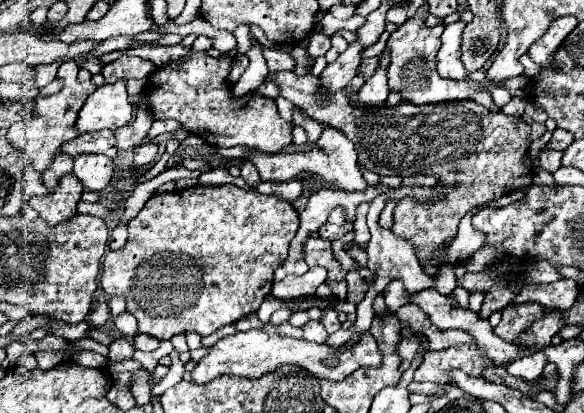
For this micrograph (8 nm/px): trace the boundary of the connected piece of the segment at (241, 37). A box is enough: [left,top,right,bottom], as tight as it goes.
[234,26,256,52]

